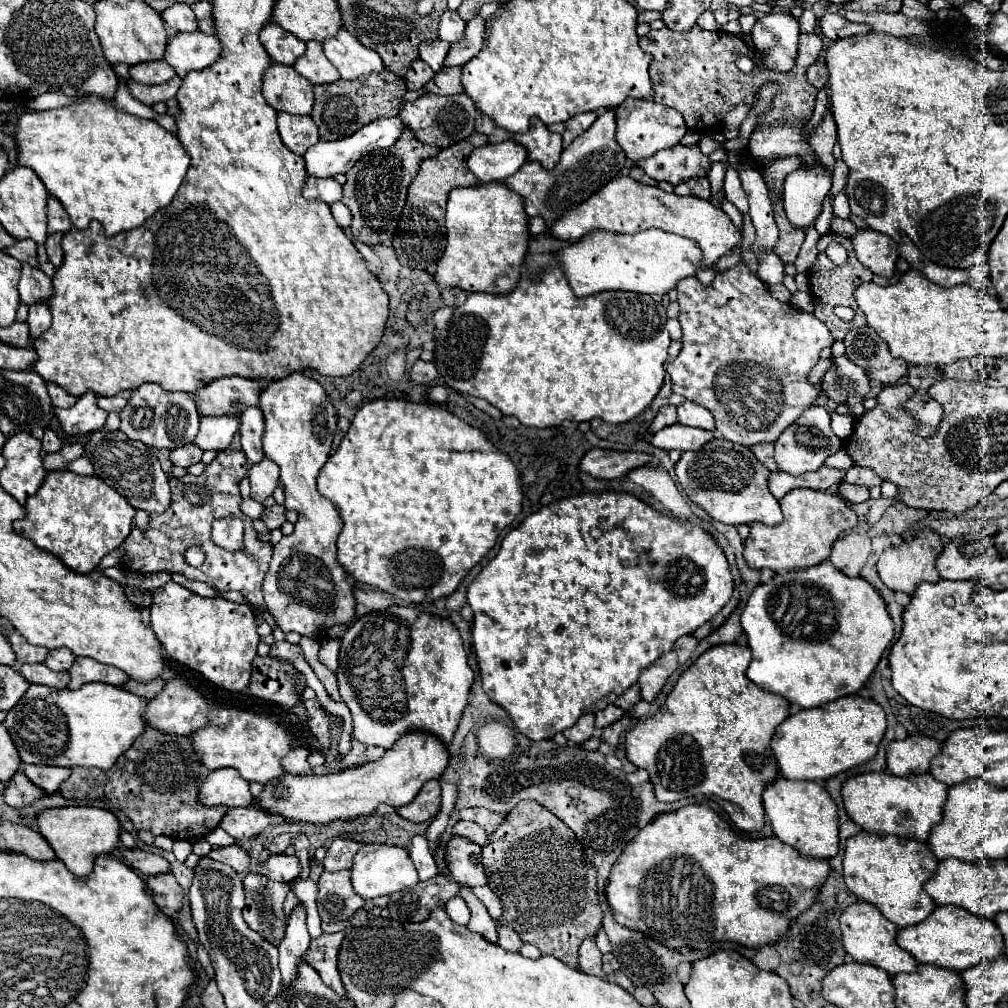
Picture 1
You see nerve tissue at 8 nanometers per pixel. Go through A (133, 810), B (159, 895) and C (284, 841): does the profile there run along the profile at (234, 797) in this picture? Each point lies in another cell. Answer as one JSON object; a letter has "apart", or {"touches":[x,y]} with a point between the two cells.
{"A":{"touches":[205,803]},"B":"apart","C":"apart"}

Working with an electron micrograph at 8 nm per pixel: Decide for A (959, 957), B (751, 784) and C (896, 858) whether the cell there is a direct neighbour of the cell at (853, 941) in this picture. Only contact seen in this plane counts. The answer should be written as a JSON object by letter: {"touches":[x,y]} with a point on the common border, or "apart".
{"A":{"touches":[904,948]},"B":"apart","C":{"touches":[881,912]}}

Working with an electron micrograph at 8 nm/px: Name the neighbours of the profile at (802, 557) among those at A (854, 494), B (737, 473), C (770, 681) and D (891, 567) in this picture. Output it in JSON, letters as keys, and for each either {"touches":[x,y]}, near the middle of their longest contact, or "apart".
{"A":{"touches":[843,499]},"B":{"touches":[774,524]},"C":{"touches":[801,568]},"D":"apart"}

